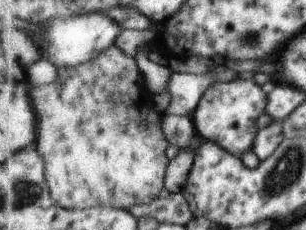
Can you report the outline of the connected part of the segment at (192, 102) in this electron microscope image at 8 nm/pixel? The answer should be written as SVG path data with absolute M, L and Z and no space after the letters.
M226 69L220 73L204 73L202 75L190 75L186 73L172 73L166 91L172 95L168 106L168 112L176 116L194 116L202 95L214 82L229 83L235 80L237 72Z

